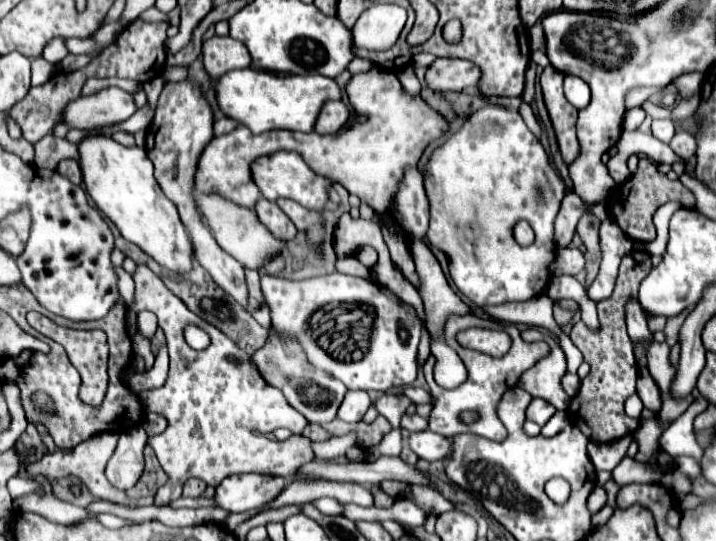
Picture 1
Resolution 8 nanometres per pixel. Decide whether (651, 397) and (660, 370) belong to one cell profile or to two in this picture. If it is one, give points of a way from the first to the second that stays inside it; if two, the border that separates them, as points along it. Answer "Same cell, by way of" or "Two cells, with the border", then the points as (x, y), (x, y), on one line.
Two cells, with the border (646, 367), (648, 368), (656, 384), (659, 386), (659, 390), (661, 390), (661, 396), (663, 400)

